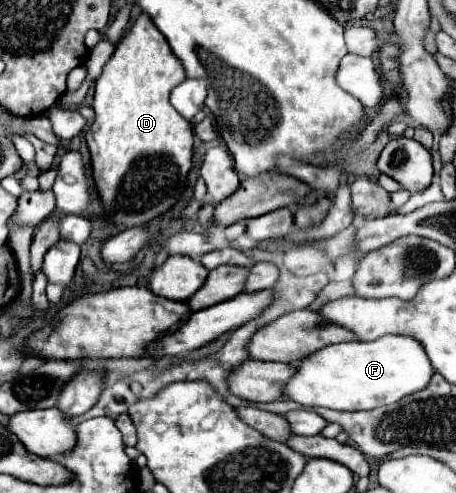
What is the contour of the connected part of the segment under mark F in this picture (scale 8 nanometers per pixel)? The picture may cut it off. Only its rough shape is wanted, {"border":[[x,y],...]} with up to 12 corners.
{"border":[[411,337],[327,345],[293,363],[295,403],[379,407],[423,389]]}

